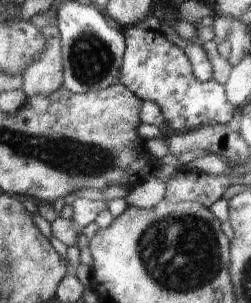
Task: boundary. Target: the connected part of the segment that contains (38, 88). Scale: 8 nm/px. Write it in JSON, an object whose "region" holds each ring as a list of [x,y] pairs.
{"region":[[[57,25],[40,28],[47,47],[40,58],[29,64],[22,74],[21,89],[29,99],[34,95],[49,97],[63,86],[63,60],[61,57],[61,36]]]}

